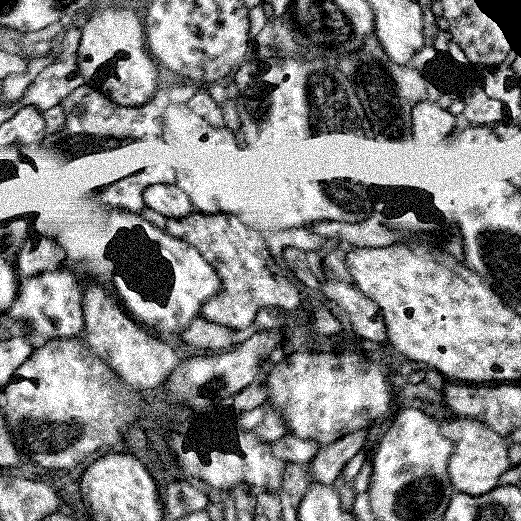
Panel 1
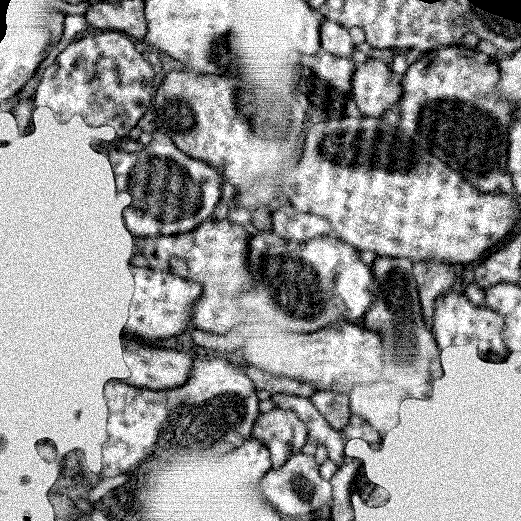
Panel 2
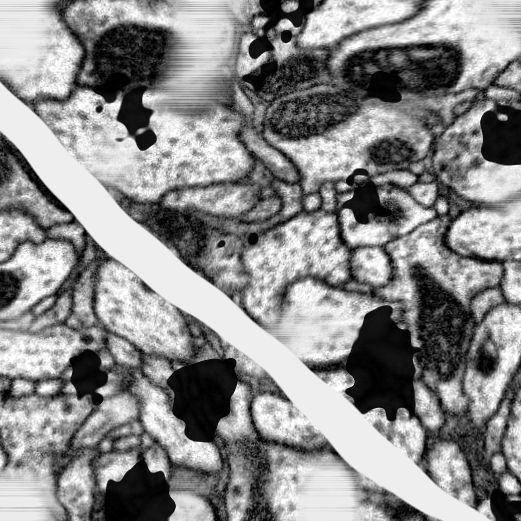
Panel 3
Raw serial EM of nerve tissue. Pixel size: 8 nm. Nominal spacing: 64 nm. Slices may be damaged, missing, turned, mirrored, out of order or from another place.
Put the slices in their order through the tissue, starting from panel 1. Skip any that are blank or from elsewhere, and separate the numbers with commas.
1, 3, 2

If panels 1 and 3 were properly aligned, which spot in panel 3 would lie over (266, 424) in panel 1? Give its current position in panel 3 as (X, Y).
(151, 358)

